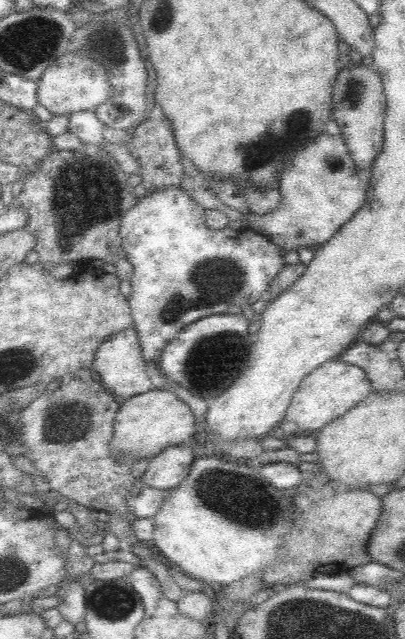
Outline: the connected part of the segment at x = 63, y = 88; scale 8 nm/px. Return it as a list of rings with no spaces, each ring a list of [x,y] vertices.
[[[70,52],[57,58],[49,68],[44,70],[40,80],[37,81],[37,86],[38,103],[48,109],[52,115],[68,114],[70,116],[84,110],[96,110],[112,94],[106,70],[100,64],[94,64],[88,57]]]

